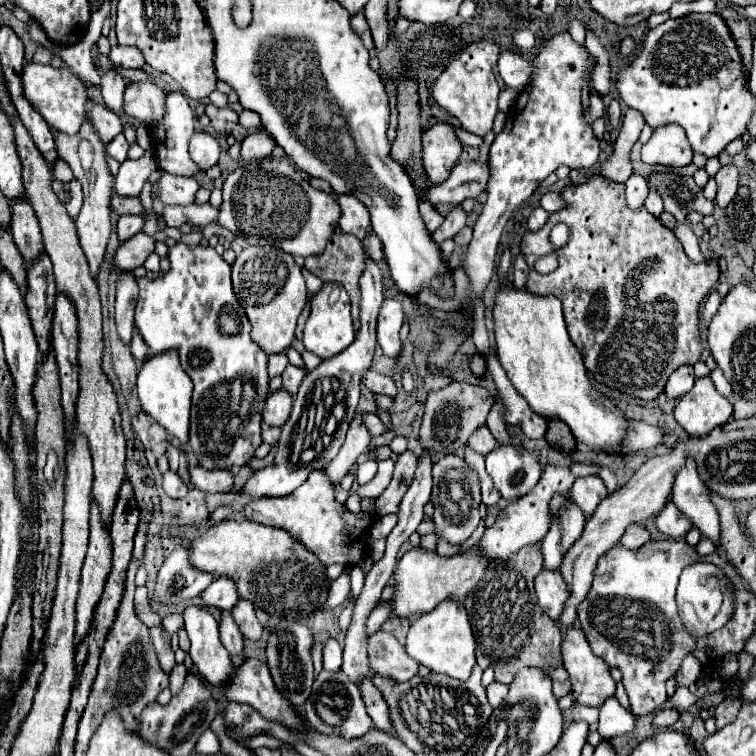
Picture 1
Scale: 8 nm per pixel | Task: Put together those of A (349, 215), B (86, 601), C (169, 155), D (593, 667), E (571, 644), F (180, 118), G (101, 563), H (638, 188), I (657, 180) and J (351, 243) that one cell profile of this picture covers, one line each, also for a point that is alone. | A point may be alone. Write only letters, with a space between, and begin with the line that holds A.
A
B G
C F
D E
H
I
J

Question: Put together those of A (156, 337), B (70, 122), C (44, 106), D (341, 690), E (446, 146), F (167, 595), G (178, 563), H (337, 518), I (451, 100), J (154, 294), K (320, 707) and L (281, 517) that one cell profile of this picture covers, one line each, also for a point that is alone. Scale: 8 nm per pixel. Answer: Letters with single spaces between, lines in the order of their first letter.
A J
B C
D K
E
F G
H L
I

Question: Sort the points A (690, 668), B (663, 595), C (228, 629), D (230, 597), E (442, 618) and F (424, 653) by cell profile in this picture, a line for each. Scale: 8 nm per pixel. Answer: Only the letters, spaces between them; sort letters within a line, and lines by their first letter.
A
B
C
D
E F

